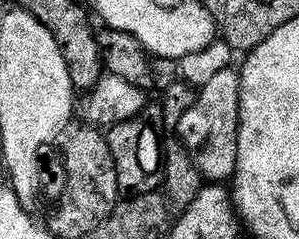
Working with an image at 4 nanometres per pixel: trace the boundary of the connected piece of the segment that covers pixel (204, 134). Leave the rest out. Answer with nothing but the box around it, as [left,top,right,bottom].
[177,70,239,184]

